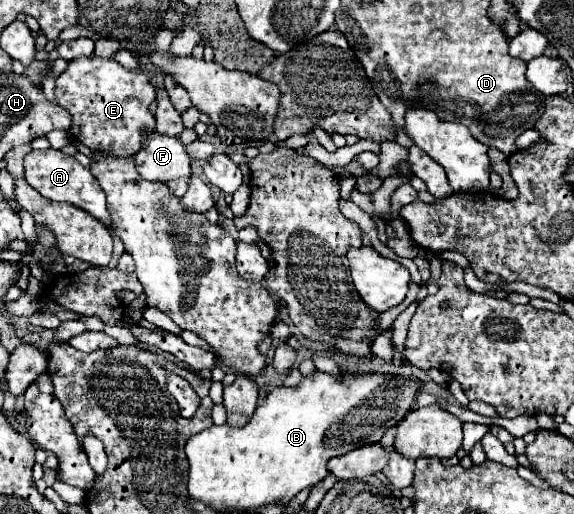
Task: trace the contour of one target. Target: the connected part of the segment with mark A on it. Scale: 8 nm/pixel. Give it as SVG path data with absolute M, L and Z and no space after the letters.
M54 148L32 150L24 156L24 178L44 198L74 204L108 226L106 195L102 192L98 180L92 176L92 172L86 166L82 166L80 162L76 162L74 156L62 154L60 150L54 150Z

